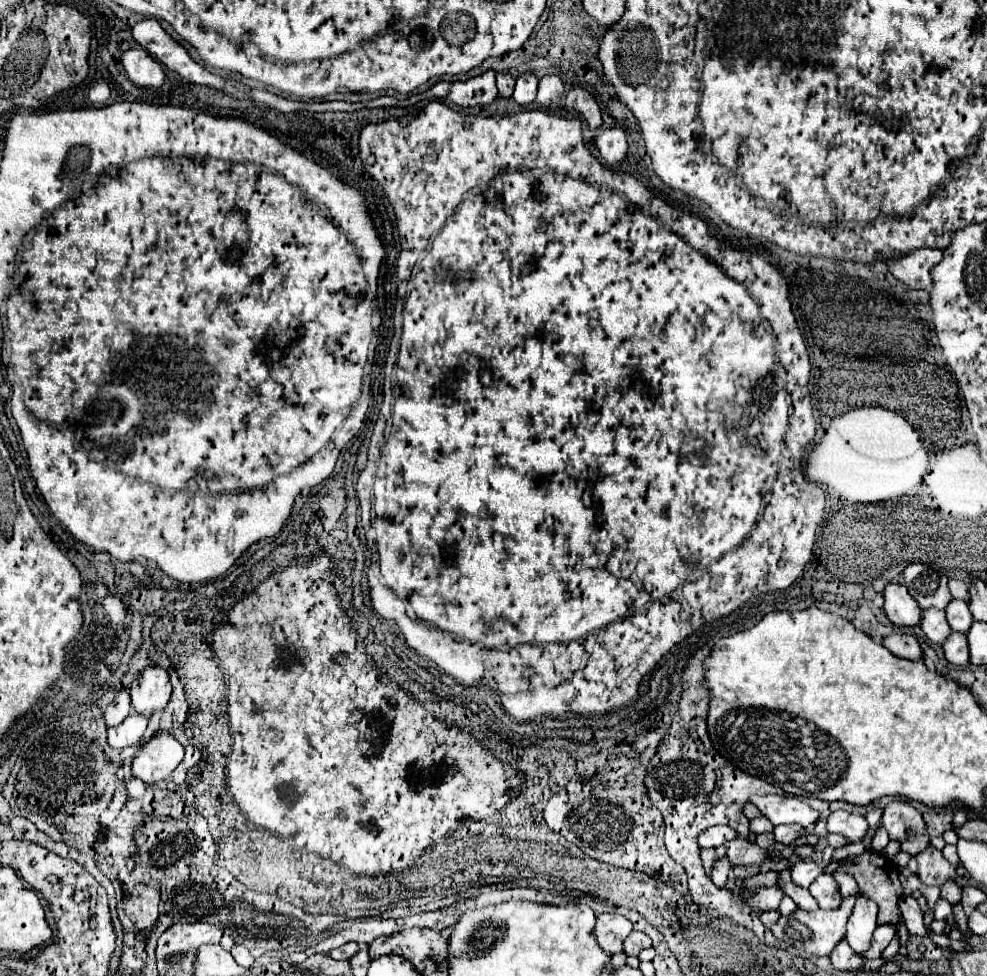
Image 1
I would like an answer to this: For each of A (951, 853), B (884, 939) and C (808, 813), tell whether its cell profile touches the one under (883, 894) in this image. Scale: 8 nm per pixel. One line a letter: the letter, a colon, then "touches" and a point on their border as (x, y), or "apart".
A: apart
B: touches (885, 923)
C: apart

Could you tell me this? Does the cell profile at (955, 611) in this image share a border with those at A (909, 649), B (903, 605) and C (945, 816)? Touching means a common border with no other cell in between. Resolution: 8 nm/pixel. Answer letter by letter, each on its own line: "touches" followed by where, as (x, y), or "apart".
A: apart
B: apart
C: apart

